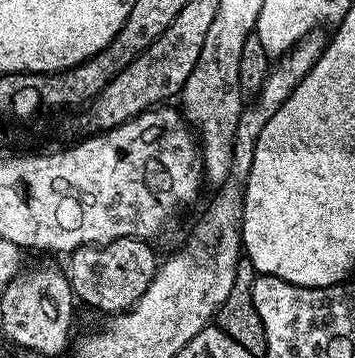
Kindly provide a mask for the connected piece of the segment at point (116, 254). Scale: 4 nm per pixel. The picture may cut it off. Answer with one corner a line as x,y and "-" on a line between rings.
120,238
104,246
81,246
72,251
67,258
67,273
74,299
102,310
105,316
124,314
147,292
147,284
157,274
159,257
149,246
140,238

